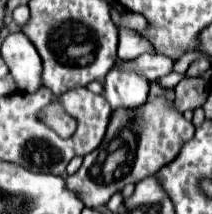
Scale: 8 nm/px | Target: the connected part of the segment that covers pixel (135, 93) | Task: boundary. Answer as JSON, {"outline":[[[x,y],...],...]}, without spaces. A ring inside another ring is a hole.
{"outline":[[[117,60],[111,72],[105,76],[105,90],[103,96],[111,104],[113,110],[117,108],[135,108],[147,102],[149,94],[149,80],[141,74],[131,70],[123,70],[125,60]]]}

